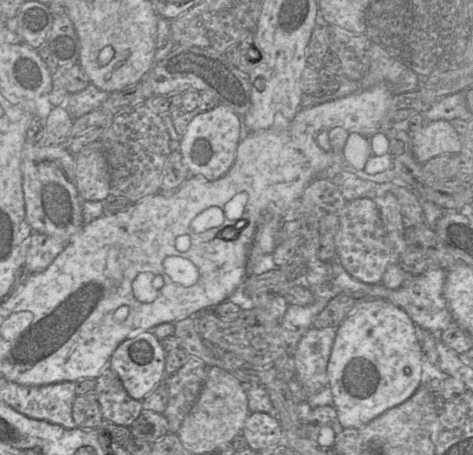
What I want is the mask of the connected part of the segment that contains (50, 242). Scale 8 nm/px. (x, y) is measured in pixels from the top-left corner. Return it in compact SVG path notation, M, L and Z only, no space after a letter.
M33 232L25 260L25 267L29 274L44 271L66 244L67 242L58 237Z

